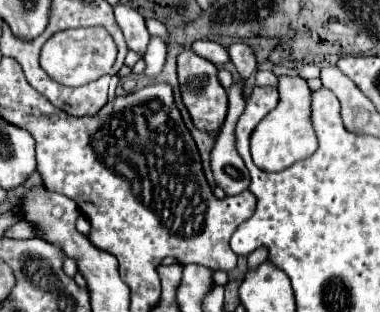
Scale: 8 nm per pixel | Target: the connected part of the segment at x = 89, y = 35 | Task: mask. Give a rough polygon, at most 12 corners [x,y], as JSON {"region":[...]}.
{"region":[[105,28],[65,30],[40,54],[78,87],[108,74],[117,46]]}

